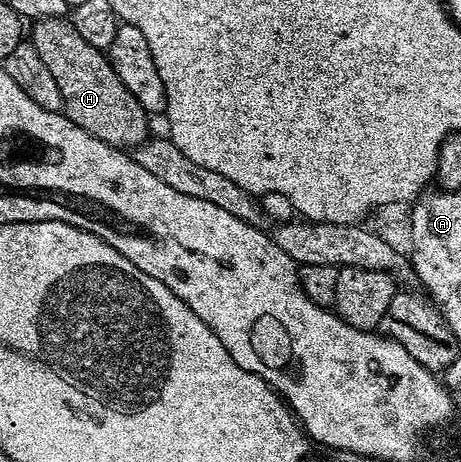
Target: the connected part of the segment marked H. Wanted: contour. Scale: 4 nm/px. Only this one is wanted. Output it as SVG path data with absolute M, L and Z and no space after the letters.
M45 16L37 19L30 28L30 43L38 50L46 70L58 82L58 90L64 95L63 115L74 122L86 134L106 142L111 148L132 150L149 139L149 113L122 86L122 78L114 74L112 62L101 49L90 46L82 34L67 19L58 16Z

